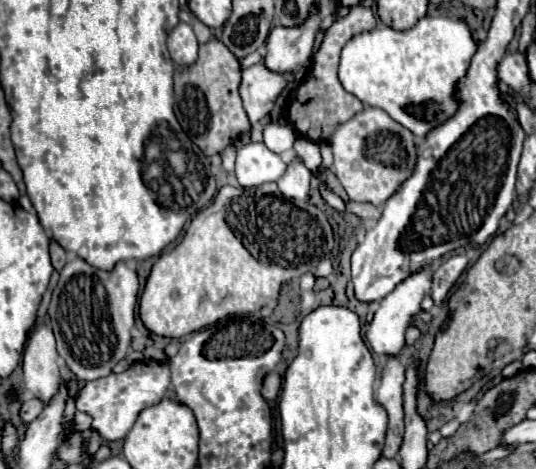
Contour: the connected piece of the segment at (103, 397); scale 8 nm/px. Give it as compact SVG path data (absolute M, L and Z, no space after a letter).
M167 361L133 363L123 373L111 373L103 379L87 381L77 397L77 409L93 417L93 427L101 433L103 441L113 443L129 433L129 429L137 421L137 415L147 405L157 405L167 395L169 383L171 383L171 373Z

